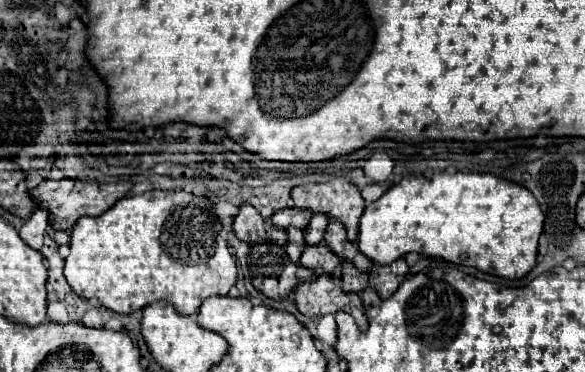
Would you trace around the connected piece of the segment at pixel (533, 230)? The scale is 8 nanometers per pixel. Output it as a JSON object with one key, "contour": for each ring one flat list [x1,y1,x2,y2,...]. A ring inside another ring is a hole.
{"contour":[[437,173,431,181,425,177,409,175,381,199,365,207,359,225,359,251,377,261,379,265,389,265,407,253,423,253,427,257,437,257,455,265,477,267,483,273,499,275,503,279,523,279,537,261,537,241,543,229,543,213,535,197,521,185,501,181,487,173]]}

